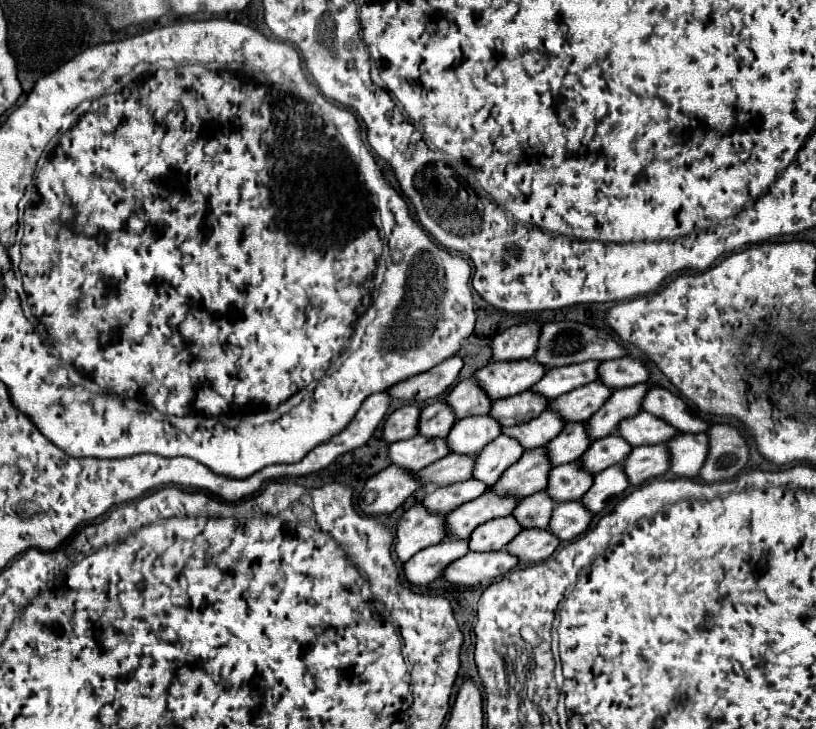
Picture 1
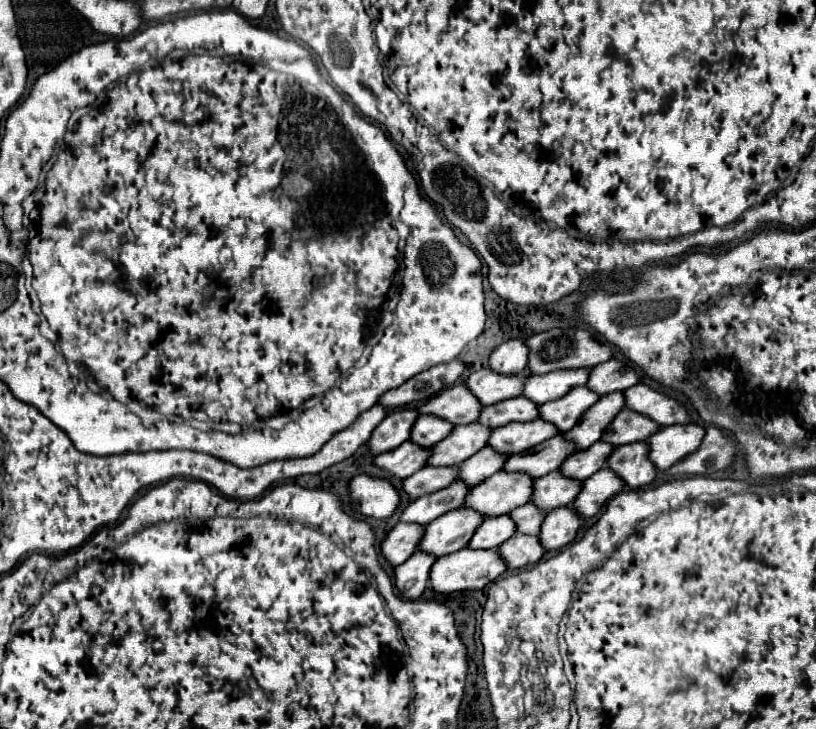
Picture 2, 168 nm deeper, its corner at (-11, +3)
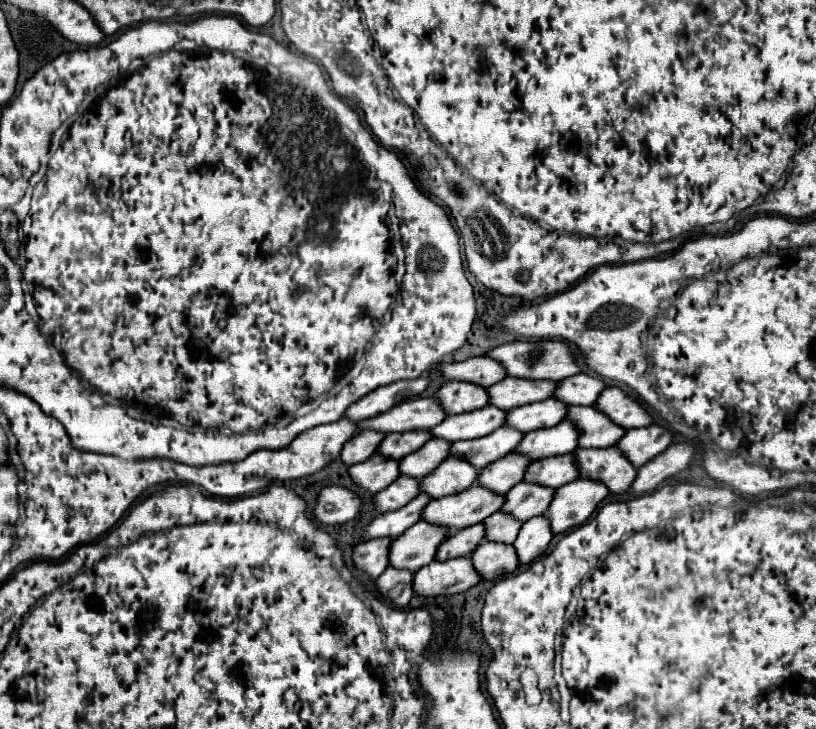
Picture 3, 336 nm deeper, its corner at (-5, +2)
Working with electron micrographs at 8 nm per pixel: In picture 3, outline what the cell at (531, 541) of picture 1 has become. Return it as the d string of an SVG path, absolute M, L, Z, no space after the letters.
M492 541L480 543L480 547L476 547L476 551L472 553L472 561L476 563L476 569L480 571L482 579L490 581L514 573L514 569L518 569L520 565L520 559L512 545Z

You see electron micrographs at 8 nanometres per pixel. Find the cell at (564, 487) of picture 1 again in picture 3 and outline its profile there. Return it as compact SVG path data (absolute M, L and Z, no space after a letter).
M518 483L506 493L506 503L502 511L510 513L520 521L528 521L532 517L544 515L554 499L554 489L540 487L536 483Z

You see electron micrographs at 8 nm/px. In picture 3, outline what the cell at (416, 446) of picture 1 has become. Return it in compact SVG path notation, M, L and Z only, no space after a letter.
M374 453L370 459L352 465L348 469L348 473L354 479L354 483L362 485L370 493L378 493L378 491L386 489L392 481L398 479L400 461L388 459L388 457L380 455L380 453Z

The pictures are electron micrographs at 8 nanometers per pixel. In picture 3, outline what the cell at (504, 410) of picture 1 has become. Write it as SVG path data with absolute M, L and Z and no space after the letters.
M488 405L488 407L476 409L476 411L450 415L444 419L444 423L436 425L430 431L434 437L442 437L452 443L460 441L460 439L478 439L478 437L484 437L484 435L496 431L498 427L502 427L506 423L506 415L508 415L508 411Z

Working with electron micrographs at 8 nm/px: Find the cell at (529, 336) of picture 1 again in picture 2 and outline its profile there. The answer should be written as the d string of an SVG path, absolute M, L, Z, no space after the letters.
M508 340L490 354L488 364L494 372L510 376L520 374L526 368L526 358L528 358L526 344L522 340Z

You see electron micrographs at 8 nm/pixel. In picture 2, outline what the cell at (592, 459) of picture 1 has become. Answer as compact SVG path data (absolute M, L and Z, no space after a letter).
M598 440L598 442L594 442L590 448L570 454L570 458L566 458L558 470L560 470L560 474L564 474L566 478L584 482L584 480L590 478L596 470L600 470L600 468L606 466L606 458L608 458L610 452L612 452L612 446Z

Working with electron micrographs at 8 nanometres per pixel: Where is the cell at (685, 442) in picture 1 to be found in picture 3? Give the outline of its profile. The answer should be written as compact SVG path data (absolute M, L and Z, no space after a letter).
M650 425L650 427L628 429L624 439L620 439L616 447L624 451L624 455L636 469L640 469L656 455L664 453L670 445L672 445L672 431L664 429L662 425Z

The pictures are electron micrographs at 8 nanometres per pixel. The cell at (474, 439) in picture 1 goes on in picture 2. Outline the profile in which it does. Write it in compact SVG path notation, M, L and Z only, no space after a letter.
M478 422L456 426L442 442L430 448L426 466L458 466L458 462L464 462L486 446L490 432L492 430L488 426L482 426Z

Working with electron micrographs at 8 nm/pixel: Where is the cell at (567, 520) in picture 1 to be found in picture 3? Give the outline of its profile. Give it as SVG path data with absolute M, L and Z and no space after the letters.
M542 515L542 517L530 519L528 523L524 523L520 533L518 533L518 539L514 543L520 561L530 563L536 557L544 555L548 545L550 545L550 541L552 541L552 537L554 537L554 533L550 529L548 517Z

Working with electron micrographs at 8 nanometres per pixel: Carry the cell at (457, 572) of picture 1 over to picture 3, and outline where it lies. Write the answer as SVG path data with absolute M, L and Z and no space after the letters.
M456 557L448 561L432 561L414 573L414 593L424 597L464 593L478 585L480 573L470 557Z

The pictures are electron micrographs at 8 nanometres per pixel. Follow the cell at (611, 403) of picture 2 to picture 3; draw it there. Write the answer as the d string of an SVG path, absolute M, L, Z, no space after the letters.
M566 419L556 427L550 429L536 429L524 435L520 447L516 449L530 459L544 459L552 455L566 455L578 449L580 431L574 421Z

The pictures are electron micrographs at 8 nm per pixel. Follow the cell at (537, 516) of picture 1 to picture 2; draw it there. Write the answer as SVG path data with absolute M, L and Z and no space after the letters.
M532 502L514 508L514 510L510 512L510 518L514 520L516 530L522 532L522 534L528 534L528 536L538 536L540 524L542 524L542 520L544 520L542 512L540 512Z

